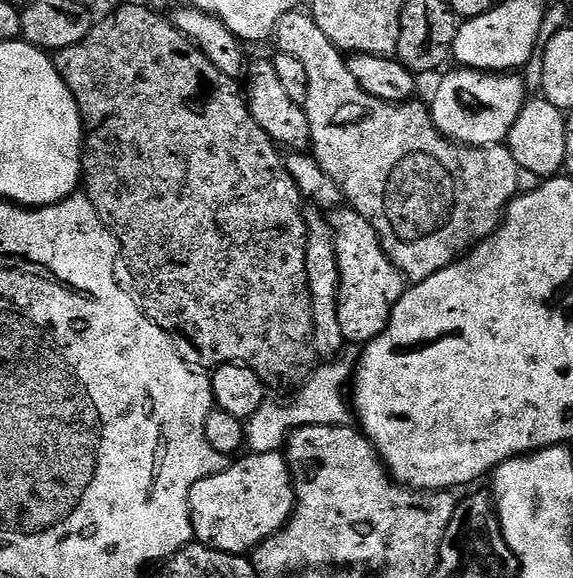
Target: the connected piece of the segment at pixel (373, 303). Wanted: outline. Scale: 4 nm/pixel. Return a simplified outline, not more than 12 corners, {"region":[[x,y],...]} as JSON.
{"region":[[351,207],[327,214],[348,343],[382,335],[406,278]]}

